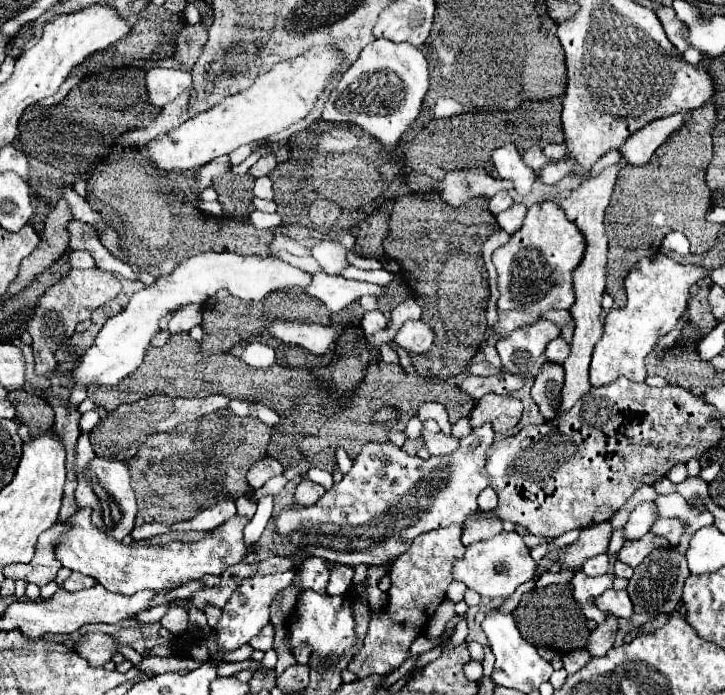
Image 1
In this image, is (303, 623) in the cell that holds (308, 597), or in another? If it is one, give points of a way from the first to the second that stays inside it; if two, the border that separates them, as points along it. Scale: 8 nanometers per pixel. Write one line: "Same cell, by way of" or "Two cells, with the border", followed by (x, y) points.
Same cell, by way of (311, 610)

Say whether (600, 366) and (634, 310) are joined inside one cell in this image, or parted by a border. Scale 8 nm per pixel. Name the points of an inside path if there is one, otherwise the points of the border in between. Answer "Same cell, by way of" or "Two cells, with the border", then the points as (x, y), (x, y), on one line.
Same cell, by way of (628, 339)

